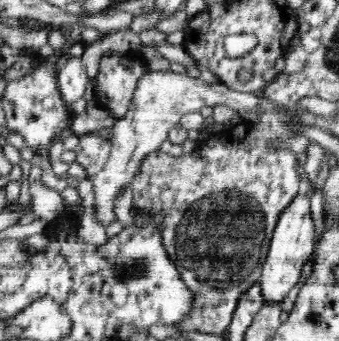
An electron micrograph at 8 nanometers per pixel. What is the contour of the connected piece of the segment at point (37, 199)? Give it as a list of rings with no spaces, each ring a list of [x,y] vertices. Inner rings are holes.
[[[34,165],[29,174],[29,193],[31,194],[31,212],[36,218],[48,222],[58,217],[64,211],[65,205],[60,193],[54,188],[48,188],[41,182],[42,170],[39,165]]]

